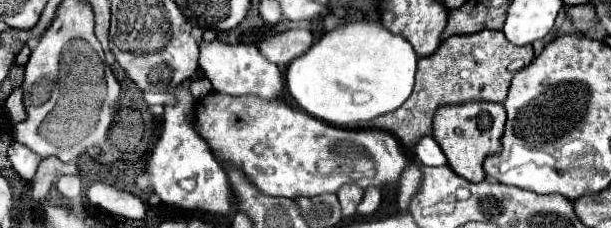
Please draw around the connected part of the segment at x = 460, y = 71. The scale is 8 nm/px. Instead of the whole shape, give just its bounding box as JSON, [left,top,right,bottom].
[358,31,534,149]

